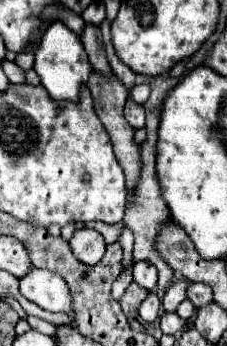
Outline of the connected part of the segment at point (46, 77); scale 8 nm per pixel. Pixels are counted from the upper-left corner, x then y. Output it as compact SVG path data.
M53 20L49 28L43 32L39 46L35 48L35 64L33 70L39 74L41 84L49 92L53 100L77 100L79 84L87 82L91 64L87 60L85 48L81 46L81 38L69 30L61 20Z

